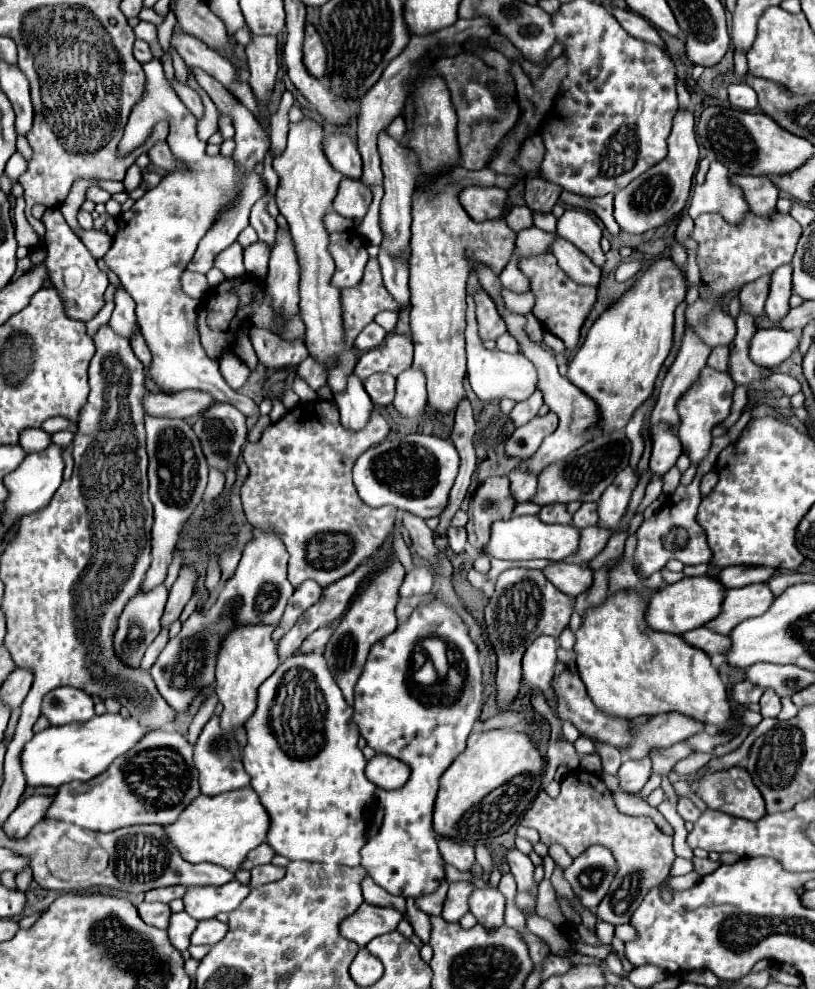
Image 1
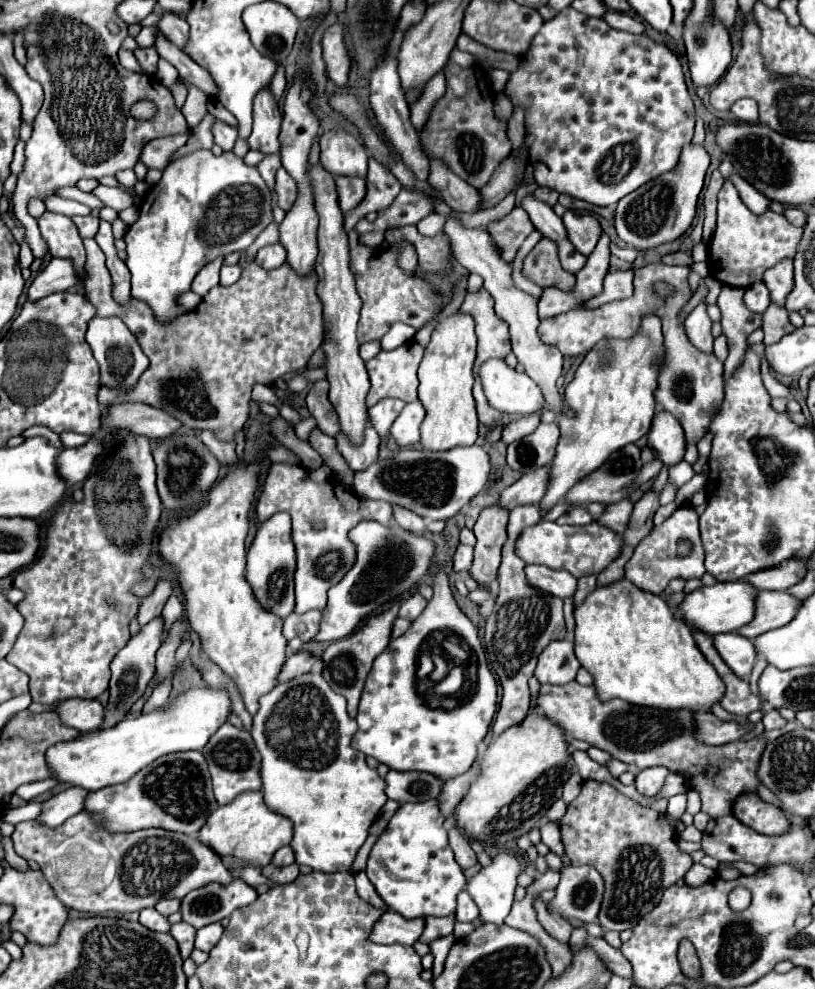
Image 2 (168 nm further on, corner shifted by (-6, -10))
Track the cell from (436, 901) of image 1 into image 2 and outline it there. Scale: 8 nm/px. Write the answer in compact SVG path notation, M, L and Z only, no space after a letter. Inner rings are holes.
M429 916L425 918L427 920L427 926L425 926L425 932L421 934L421 940L423 944L431 944L433 940L441 938L441 936L447 936L453 932L453 924L455 924L455 916L445 916L445 918L435 918L435 916Z

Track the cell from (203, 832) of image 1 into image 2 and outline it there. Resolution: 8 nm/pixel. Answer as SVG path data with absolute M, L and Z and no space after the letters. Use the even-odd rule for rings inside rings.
M253 790L243 792L231 804L219 806L215 812L211 812L205 828L201 828L199 840L203 844L209 844L209 848L213 848L225 860L225 866L249 886L273 886L271 880L261 876L261 866L271 862L273 854L293 840L293 822L269 810L263 802L263 792Z

